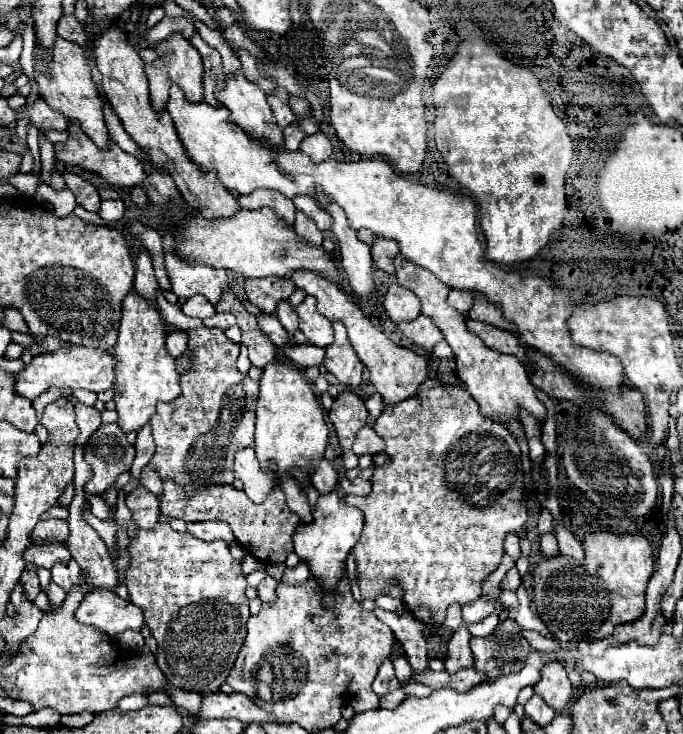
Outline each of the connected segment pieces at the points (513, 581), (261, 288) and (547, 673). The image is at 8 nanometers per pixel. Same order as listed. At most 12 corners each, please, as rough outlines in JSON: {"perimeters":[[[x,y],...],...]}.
{"perimeters":[[[517,568],[507,572],[501,580],[501,592],[517,592],[521,576]],[[247,278],[251,304],[275,313],[295,292],[287,278]],[[559,662],[541,672],[533,690],[555,712],[573,700]]]}

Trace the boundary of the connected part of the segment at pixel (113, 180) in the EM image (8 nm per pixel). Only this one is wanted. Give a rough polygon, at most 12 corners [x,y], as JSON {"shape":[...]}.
{"shape":[[71,122],[67,144],[55,158],[93,172],[107,184],[141,184],[145,174],[135,156],[115,142],[93,146]]}

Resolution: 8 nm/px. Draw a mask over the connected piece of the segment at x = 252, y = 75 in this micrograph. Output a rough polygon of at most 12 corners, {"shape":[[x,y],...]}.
{"shape":[[239,50],[245,76],[251,82],[267,78],[257,70],[257,58]]}

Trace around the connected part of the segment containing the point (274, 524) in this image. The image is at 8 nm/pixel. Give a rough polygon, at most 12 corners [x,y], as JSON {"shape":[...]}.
{"shape":[[163,480],[161,514],[229,522],[257,560],[285,562],[299,516],[275,488],[255,504],[233,486]]}

